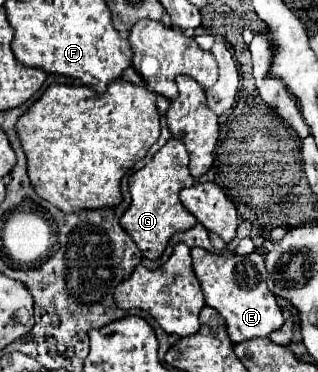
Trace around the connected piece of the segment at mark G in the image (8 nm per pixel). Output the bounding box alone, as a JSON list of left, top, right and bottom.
[120,138,196,260]

